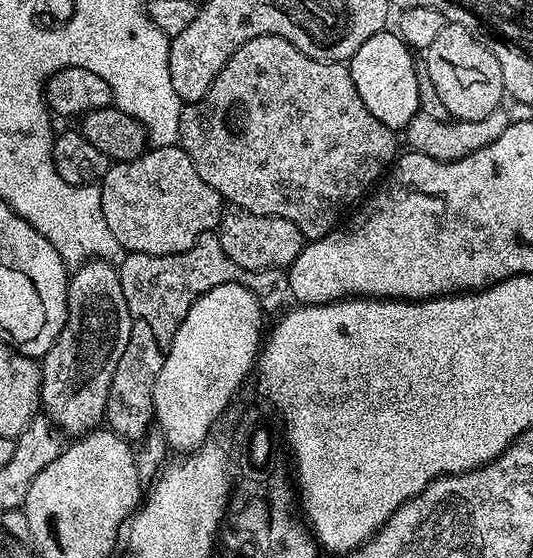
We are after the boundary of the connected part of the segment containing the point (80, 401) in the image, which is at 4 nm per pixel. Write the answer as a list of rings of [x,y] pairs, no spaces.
[[[94,259],[72,270],[65,326],[40,362],[40,404],[62,434],[84,435],[102,424],[111,379],[131,335],[131,315],[127,299],[123,299],[121,274],[109,265],[108,260]]]

